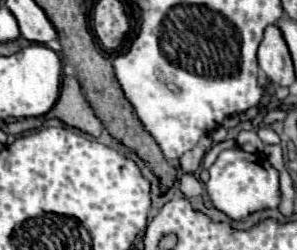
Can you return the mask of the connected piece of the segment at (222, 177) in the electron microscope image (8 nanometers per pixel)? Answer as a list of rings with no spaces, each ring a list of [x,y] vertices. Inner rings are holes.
[[[234,150],[220,152],[218,160],[210,168],[210,180],[206,182],[206,192],[212,200],[212,204],[228,214],[232,220],[242,220],[250,212],[262,210],[262,208],[276,208],[280,204],[280,186],[278,186],[278,172],[272,168],[272,164],[260,154],[250,156],[248,162],[236,160]]]

